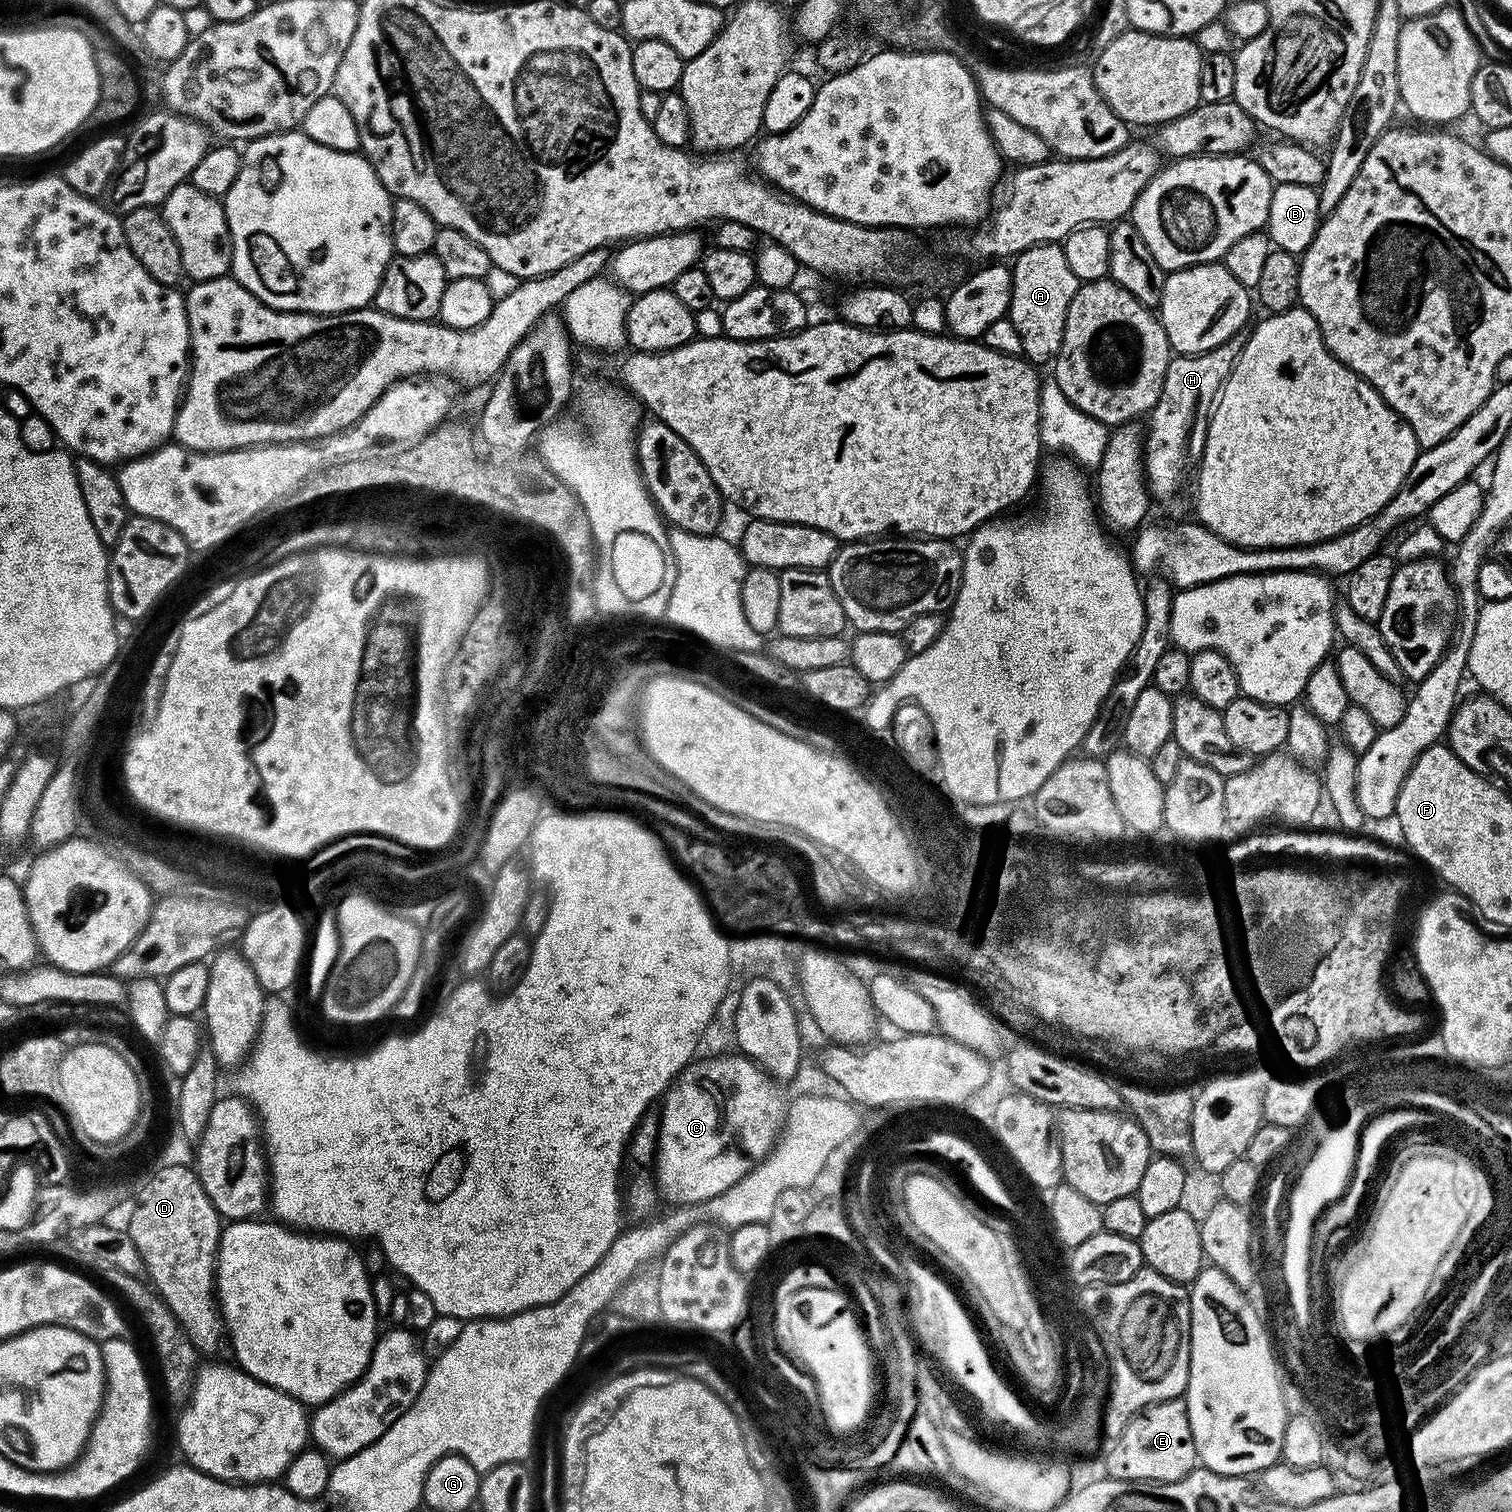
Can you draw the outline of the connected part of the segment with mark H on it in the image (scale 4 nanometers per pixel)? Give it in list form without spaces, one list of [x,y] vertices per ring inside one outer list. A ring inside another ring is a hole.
[[[1236,333],[1213,350],[1199,352],[1197,356],[1173,355],[1166,370],[1166,382],[1158,402],[1153,406],[1146,424],[1144,441],[1144,475],[1148,491],[1153,497],[1164,500],[1180,488],[1188,459],[1192,456],[1192,444],[1199,445],[1208,430],[1208,415],[1211,413],[1226,378],[1234,370],[1238,358],[1248,341],[1245,333]]]

